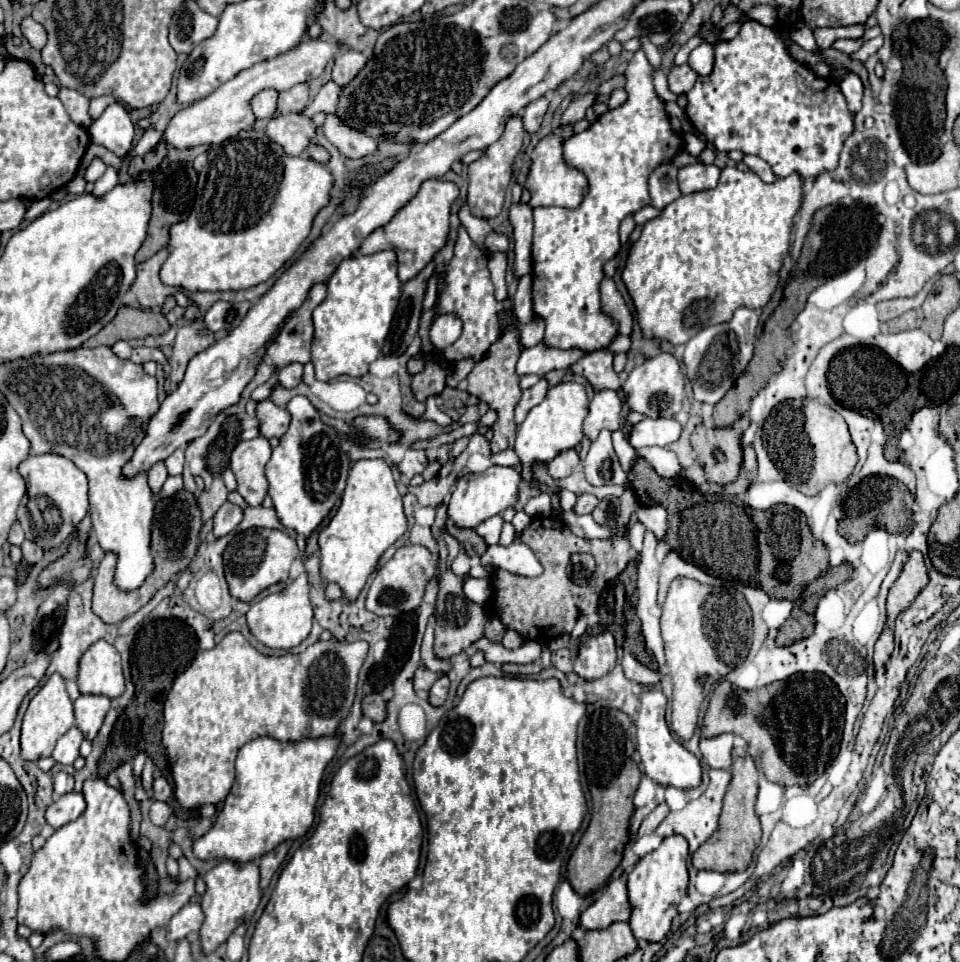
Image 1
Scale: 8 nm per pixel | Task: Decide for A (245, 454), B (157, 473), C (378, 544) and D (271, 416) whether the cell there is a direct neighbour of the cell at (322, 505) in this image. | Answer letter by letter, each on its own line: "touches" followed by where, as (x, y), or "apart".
A: touches (264, 470)
B: apart
C: touches (346, 481)
D: touches (289, 421)

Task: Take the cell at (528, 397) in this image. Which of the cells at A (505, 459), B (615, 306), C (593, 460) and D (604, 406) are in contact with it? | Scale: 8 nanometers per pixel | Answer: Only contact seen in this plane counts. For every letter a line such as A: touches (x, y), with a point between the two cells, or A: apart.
A: apart
B: apart
C: apart
D: apart

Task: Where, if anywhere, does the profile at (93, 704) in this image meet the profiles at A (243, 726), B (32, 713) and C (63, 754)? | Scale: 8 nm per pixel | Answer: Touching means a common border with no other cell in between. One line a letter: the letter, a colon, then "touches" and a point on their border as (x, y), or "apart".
A: apart
B: touches (74, 713)
C: touches (80, 730)

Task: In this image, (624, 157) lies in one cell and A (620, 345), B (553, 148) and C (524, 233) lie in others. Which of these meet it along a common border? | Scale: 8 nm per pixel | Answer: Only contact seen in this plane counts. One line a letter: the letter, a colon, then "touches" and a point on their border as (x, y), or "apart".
A: touches (610, 341)
B: touches (575, 169)
C: touches (532, 241)

